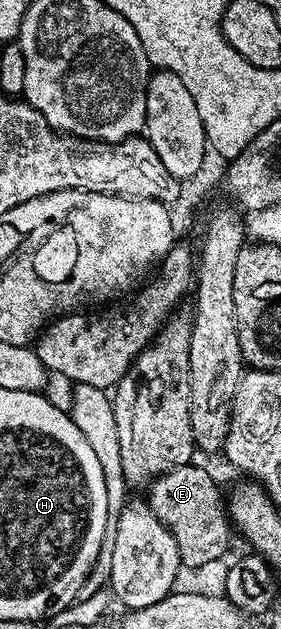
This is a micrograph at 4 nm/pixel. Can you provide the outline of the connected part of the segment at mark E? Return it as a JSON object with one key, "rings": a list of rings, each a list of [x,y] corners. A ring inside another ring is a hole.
{"rings":[[[197,465],[176,466],[175,469],[160,474],[147,486],[149,507],[153,509],[157,519],[171,532],[171,536],[175,536],[175,548],[179,548],[182,567],[189,569],[190,566],[193,570],[219,561],[228,552],[229,541],[232,540],[233,534],[235,538],[235,530],[231,525],[226,499],[223,494],[221,498],[221,490],[217,487],[216,480],[203,467]]]}

